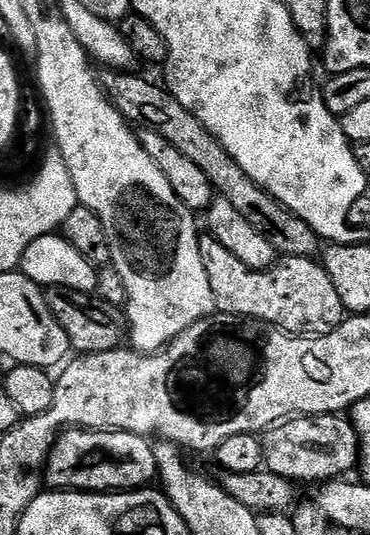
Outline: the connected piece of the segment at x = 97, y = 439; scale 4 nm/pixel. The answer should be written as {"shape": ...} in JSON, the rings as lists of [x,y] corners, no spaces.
{"shape":[[[67,428],[56,438],[46,459],[44,484],[50,490],[72,492],[132,492],[145,488],[158,475],[154,444],[131,432],[96,432]]]}

